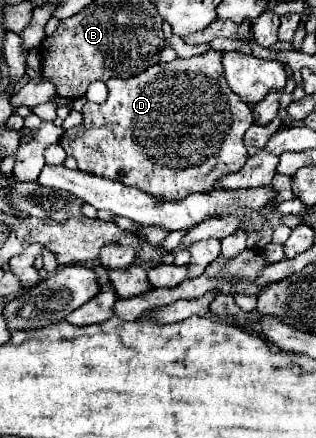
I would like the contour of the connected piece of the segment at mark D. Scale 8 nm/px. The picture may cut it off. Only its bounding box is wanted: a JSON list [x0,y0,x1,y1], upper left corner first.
[59,50,253,200]

